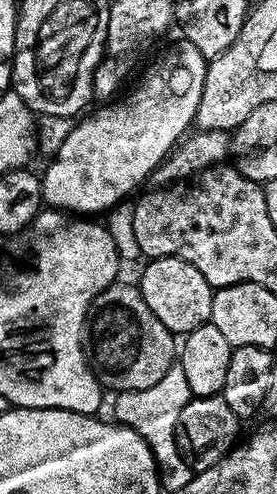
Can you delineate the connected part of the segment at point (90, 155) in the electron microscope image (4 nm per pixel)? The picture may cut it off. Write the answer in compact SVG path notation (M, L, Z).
M186 38L179 40L148 68L137 88L125 100L102 105L97 112L87 118L82 117L76 123L60 150L48 161L49 166L42 171L42 194L48 207L78 216L95 216L97 212L103 214L110 211L116 204L122 203L135 186L146 177L148 179L186 135L195 121L198 103L201 102L209 62L197 46Z

